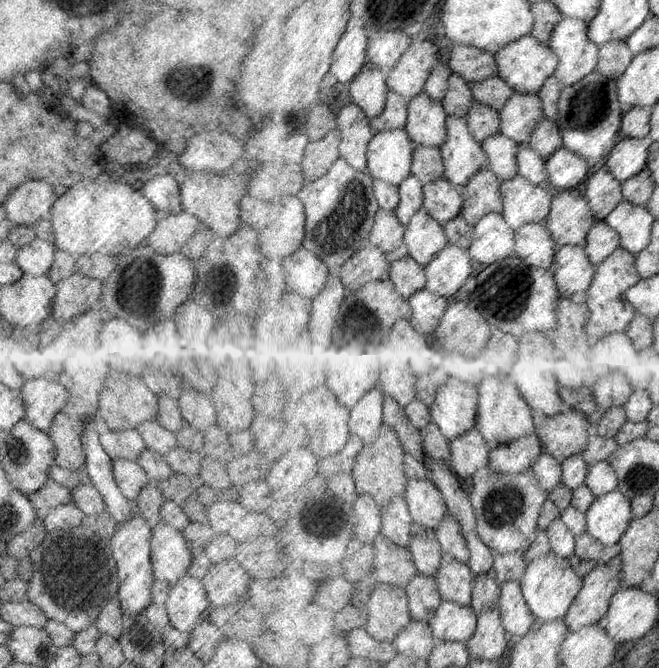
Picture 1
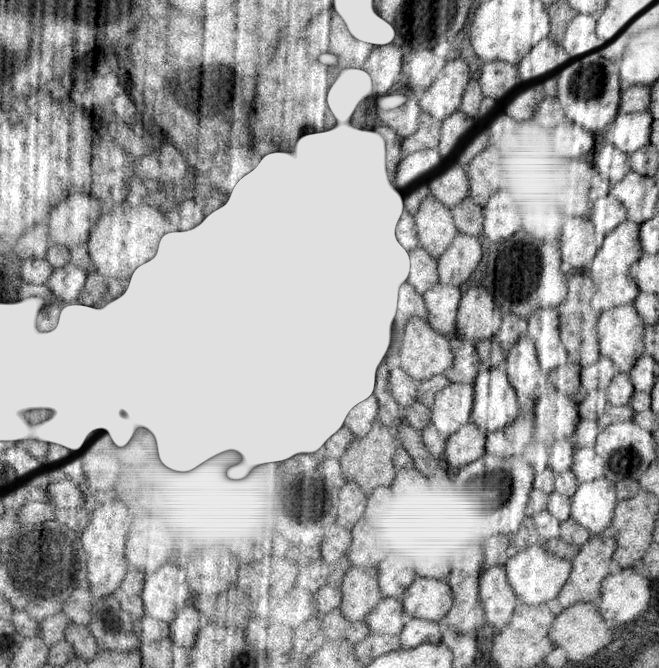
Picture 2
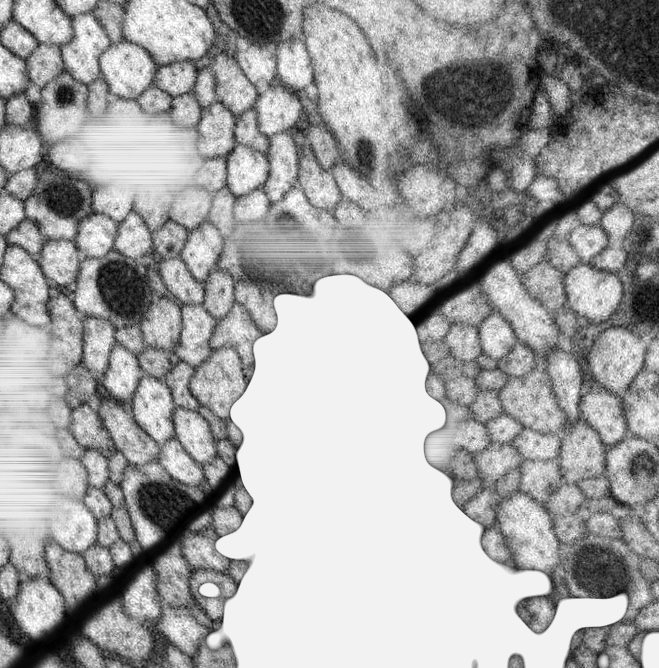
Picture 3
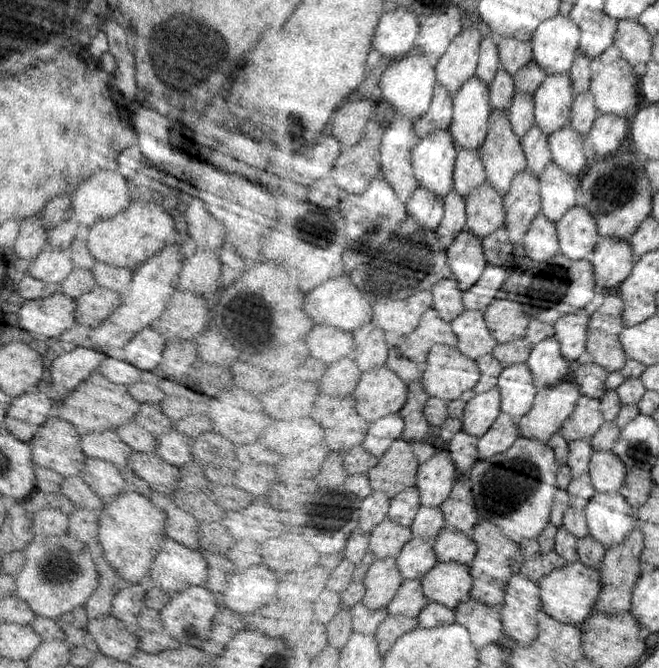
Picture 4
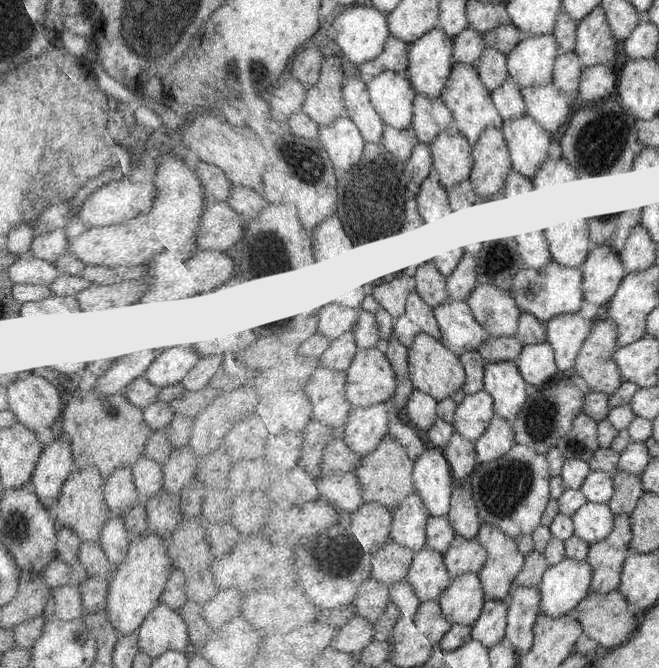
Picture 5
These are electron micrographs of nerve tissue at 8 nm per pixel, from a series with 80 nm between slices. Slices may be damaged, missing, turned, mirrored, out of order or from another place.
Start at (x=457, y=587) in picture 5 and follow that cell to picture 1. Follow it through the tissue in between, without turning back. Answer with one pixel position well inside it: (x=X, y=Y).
(x=454, y=622)

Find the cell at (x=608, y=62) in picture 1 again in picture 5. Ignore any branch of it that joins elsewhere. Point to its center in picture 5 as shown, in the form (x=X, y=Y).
(x=624, y=18)

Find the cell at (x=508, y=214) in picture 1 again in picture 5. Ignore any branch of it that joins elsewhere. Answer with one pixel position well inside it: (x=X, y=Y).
(x=529, y=143)

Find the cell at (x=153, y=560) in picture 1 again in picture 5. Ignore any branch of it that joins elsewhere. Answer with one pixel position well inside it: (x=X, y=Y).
(x=162, y=630)

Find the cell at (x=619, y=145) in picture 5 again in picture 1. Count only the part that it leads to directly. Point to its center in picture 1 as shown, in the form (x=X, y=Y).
(x=572, y=217)

